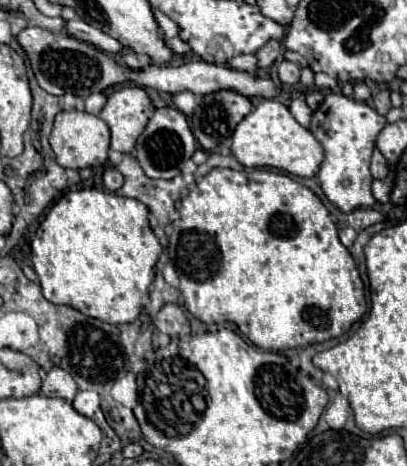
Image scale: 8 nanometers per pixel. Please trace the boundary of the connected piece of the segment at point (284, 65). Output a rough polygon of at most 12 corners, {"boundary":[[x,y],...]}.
{"boundary":[[290,61],[278,65],[280,81],[286,85],[298,83],[300,67]]}

